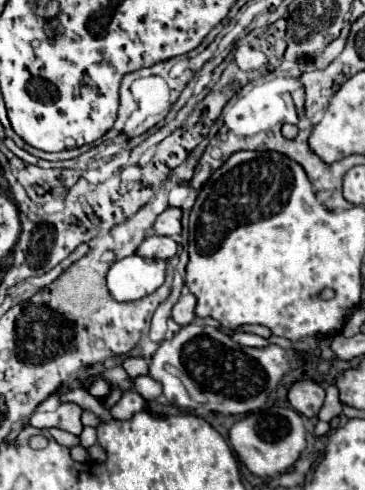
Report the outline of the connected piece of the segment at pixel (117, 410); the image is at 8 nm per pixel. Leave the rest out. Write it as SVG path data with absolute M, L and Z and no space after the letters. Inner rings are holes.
M128 389L122 393L122 399L110 409L110 413L114 419L130 419L134 413L142 411L144 405L146 405L146 401L136 391Z

